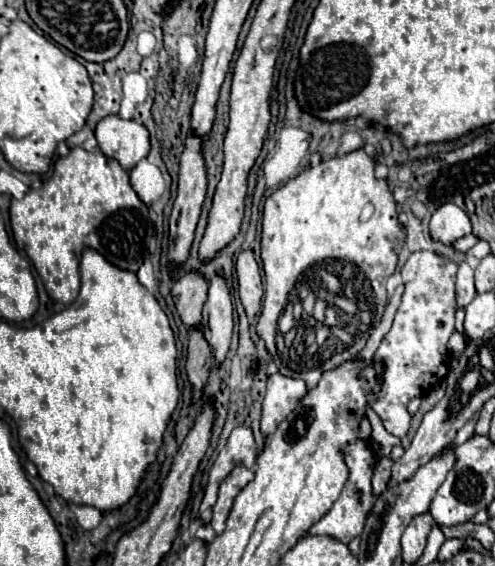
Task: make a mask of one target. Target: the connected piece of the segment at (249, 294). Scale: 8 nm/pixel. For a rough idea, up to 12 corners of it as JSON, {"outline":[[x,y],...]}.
{"outline":[[254,252],[236,260],[238,294],[248,318],[262,308],[262,280]]}

